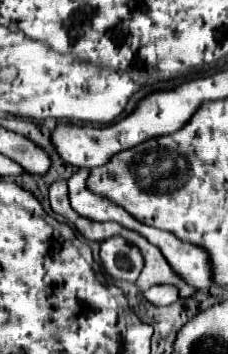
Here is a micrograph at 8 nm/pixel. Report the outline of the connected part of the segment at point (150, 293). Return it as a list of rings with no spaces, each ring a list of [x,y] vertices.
[[[155,285],[155,287],[147,289],[143,295],[155,307],[165,307],[165,305],[171,305],[171,303],[175,303],[179,299],[177,289],[171,287],[171,285]]]

